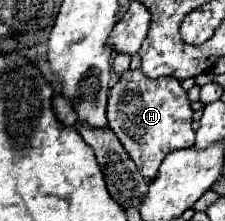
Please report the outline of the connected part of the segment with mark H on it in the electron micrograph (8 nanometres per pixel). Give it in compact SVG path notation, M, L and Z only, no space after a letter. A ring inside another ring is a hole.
M128 70L110 90L108 126L124 144L126 152L146 180L154 180L166 154L194 146L192 110L186 92L176 78L150 80L142 70Z

